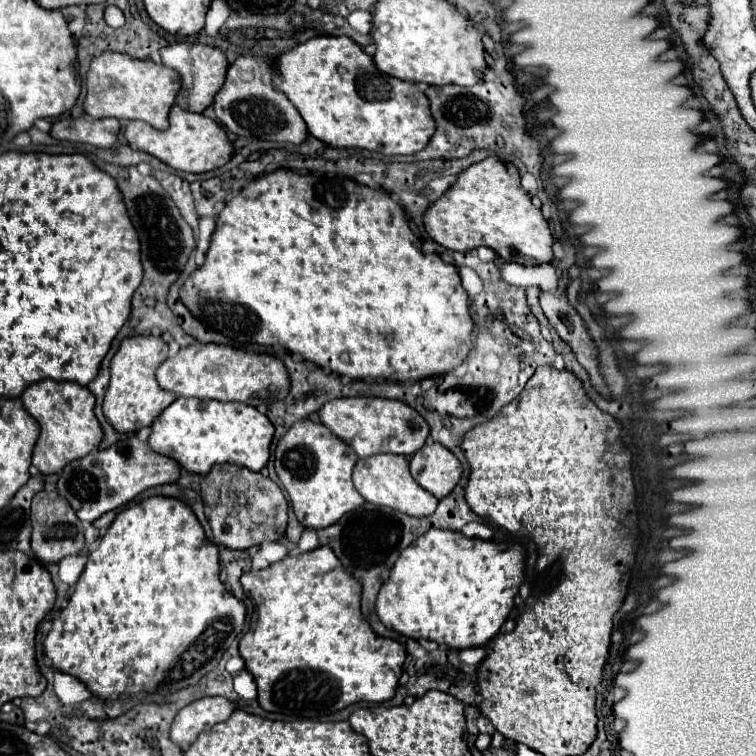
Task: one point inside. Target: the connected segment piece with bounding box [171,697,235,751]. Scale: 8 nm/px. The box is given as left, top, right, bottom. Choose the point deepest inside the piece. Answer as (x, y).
(193, 719)

